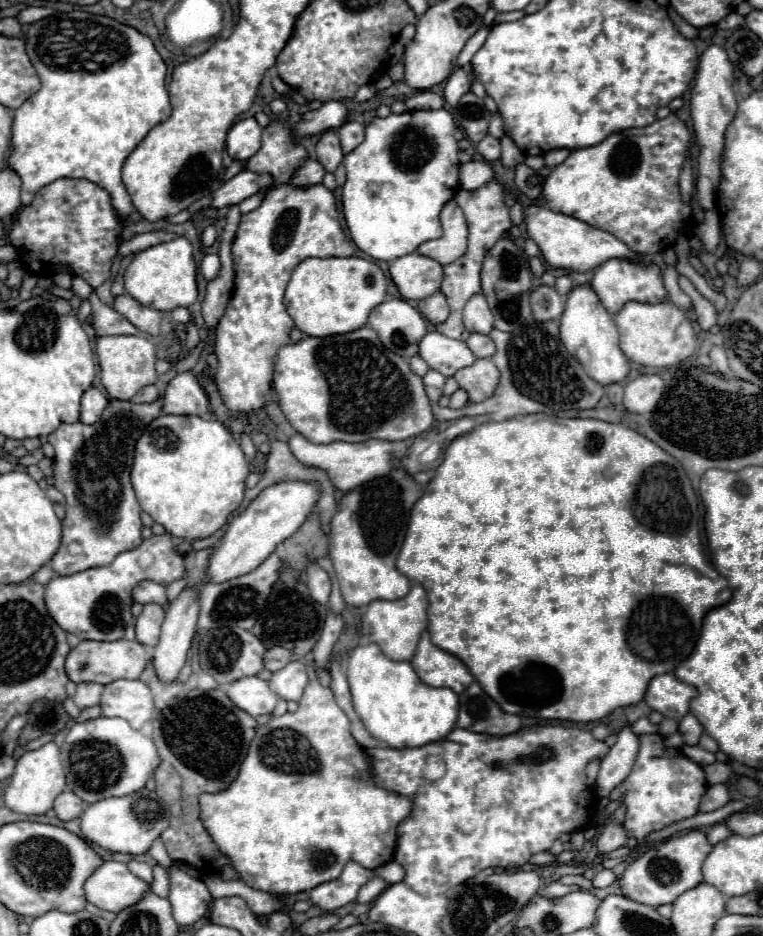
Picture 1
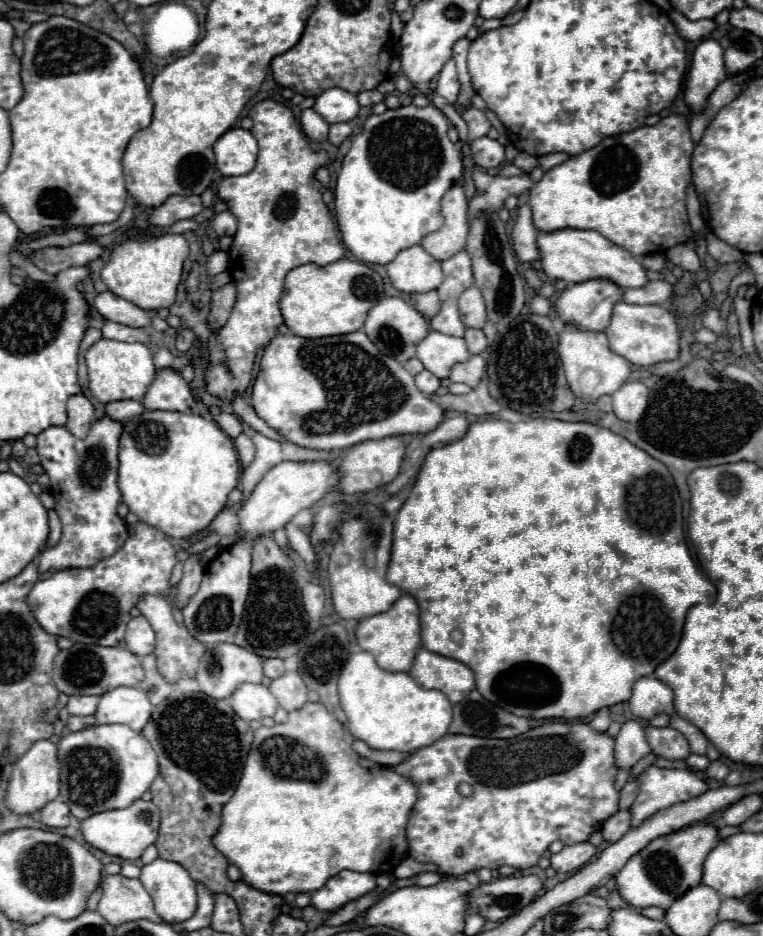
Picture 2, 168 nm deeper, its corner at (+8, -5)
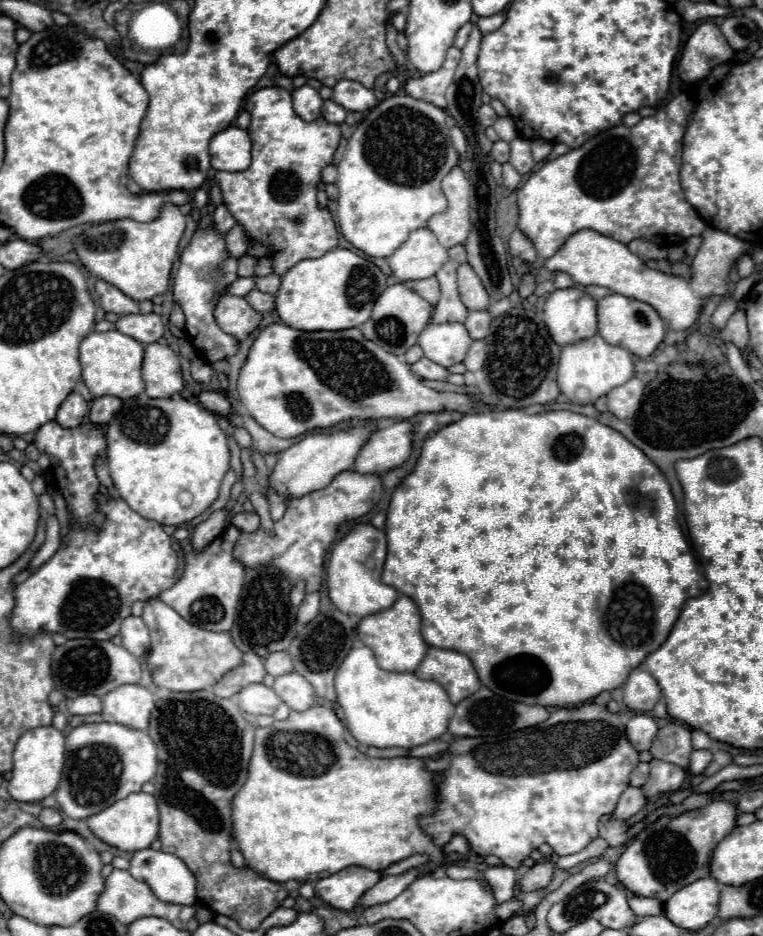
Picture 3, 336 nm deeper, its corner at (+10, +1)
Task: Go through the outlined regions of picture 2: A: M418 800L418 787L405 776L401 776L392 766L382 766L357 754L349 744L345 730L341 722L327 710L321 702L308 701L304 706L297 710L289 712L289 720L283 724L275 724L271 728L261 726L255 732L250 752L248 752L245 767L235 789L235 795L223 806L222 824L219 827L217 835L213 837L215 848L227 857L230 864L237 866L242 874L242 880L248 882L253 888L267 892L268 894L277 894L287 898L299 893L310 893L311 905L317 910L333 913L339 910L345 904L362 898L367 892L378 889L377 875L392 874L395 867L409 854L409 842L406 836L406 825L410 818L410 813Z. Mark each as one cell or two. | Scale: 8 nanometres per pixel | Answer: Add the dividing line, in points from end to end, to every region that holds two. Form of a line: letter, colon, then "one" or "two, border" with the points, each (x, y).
A: two, border (376, 875), (370, 872), (343, 869), (332, 875), (321, 887), (310, 893)

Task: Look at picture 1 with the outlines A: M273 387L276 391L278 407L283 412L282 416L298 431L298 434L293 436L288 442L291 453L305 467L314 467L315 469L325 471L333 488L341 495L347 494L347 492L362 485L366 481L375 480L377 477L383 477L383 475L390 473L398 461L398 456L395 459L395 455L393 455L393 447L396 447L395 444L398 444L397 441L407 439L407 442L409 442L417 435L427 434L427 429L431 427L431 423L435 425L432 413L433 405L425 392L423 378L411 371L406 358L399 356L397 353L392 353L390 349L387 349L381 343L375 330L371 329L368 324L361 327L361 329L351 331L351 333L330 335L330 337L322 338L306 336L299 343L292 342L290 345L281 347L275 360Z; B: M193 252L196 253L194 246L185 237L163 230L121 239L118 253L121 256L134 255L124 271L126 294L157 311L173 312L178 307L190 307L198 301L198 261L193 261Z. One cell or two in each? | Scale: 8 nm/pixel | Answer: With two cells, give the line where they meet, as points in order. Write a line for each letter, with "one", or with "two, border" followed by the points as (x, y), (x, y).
A: two, border (298, 434), (317, 443), (337, 440), (360, 442), (371, 438), (395, 443)
B: two, border (178, 236), (151, 245), (133, 254)

